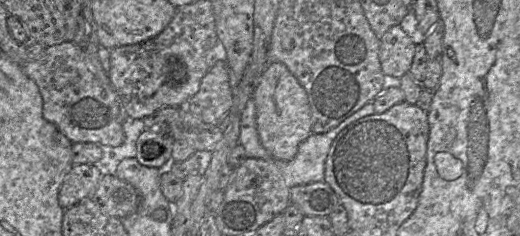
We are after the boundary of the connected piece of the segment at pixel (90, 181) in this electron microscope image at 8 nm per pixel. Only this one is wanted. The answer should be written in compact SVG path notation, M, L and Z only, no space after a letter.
M73 164L59 189L60 206L68 209L82 199L91 197L101 176L102 170L95 164Z

